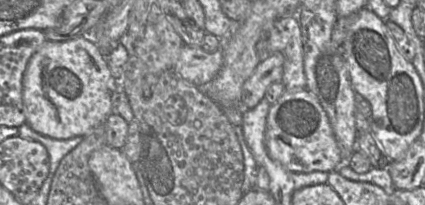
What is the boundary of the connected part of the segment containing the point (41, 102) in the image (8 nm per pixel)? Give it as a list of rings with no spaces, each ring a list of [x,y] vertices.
[[[86,36],[63,42],[46,40],[27,65],[22,94],[26,123],[37,133],[60,140],[88,135],[114,112],[119,96],[117,81],[104,52]]]

